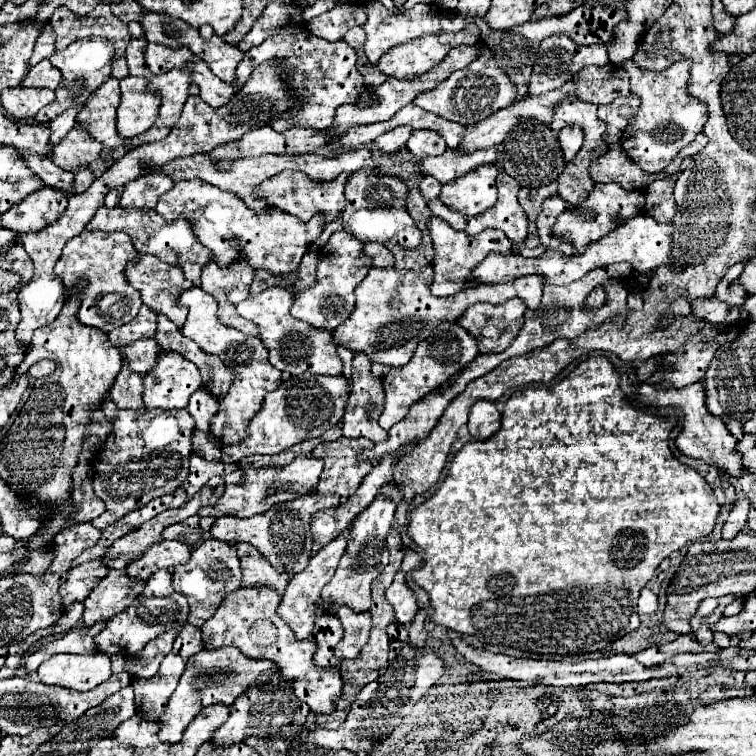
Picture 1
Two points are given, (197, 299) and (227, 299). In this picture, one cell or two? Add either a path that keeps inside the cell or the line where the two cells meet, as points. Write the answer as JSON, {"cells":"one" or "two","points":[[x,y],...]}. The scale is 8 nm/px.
{"cells":"two","points":[[198,286],[204,292],[211,294],[211,297],[216,298],[216,302],[218,302],[218,318],[224,326],[235,328],[247,335],[258,335]]}

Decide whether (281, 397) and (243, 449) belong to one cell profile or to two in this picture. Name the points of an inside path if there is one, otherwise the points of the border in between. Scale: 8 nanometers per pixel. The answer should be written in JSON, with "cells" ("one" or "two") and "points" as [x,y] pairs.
{"cells":"one","points":[[257,433],[249,451]]}

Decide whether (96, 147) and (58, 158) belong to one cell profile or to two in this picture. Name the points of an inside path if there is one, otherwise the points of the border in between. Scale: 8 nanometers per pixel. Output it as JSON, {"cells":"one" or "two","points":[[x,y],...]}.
{"cells":"one","points":[[77,146]]}

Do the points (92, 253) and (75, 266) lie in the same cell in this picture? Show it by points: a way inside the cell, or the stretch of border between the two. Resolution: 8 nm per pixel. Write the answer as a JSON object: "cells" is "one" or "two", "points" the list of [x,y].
{"cells":"one","points":[[92,261]]}

